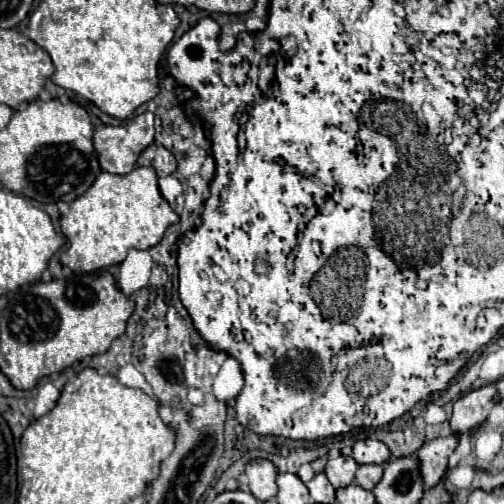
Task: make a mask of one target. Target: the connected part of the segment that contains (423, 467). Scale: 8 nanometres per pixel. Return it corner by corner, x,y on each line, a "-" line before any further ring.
452,433
448,437
436,437
416,451
416,457
420,457
420,471
424,473
424,485
434,487
442,481
448,469
448,457
454,453
458,439
458,433

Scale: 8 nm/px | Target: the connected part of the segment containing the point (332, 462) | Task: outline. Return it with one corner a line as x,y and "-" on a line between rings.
338,455
338,457
330,457
328,459
324,473
326,473
328,481
338,489
338,487
344,487
344,485
354,483
356,469
358,469
358,463
352,457

